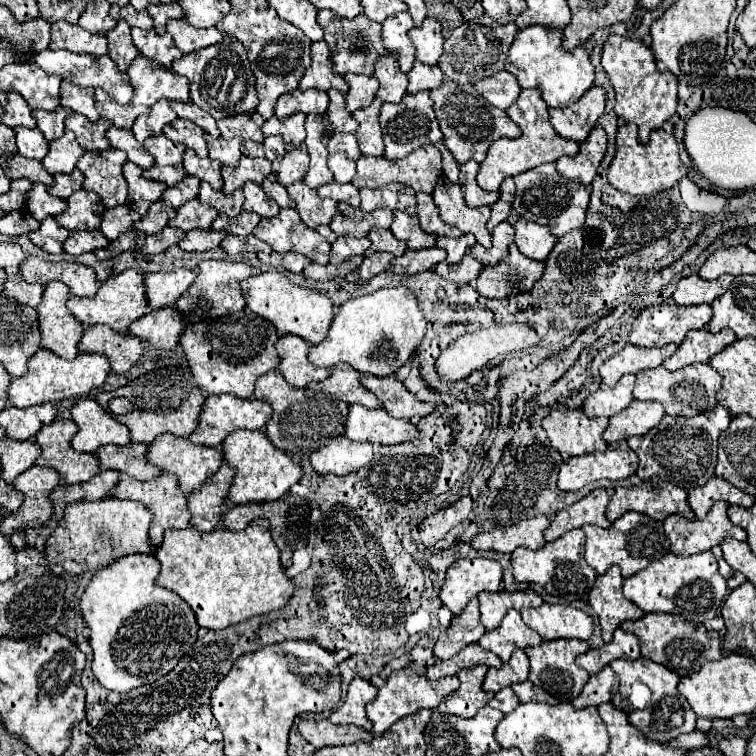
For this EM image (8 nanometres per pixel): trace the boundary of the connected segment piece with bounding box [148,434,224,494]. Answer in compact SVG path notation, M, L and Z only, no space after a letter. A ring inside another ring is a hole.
M164 434L150 444L148 462L156 464L164 472L172 472L174 476L178 476L180 488L184 490L184 494L192 494L194 490L200 488L200 484L206 482L206 478L216 474L216 470L224 462L224 454L222 454L222 450L216 450L212 446L200 446L200 444L192 444L188 438L180 438L180 436L174 436L174 434Z

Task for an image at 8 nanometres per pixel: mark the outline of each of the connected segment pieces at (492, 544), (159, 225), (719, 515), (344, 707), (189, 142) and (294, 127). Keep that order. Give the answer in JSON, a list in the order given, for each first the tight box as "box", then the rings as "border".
[{"box":[472,516,550,554],"border":[[[536,516],[530,520],[524,520],[520,524],[514,524],[504,530],[492,530],[492,532],[480,532],[472,538],[474,550],[494,550],[502,554],[512,554],[514,548],[524,546],[530,550],[540,550],[544,540],[544,530],[550,526],[550,520],[544,516]]]},{"box":[134,200,176,234],"border":[[[158,200],[154,202],[148,212],[138,220],[134,222],[134,228],[136,230],[142,230],[146,234],[156,234],[160,232],[172,218],[176,218],[176,210],[168,204],[164,204],[164,200]]]},{"box":[662,502,746,556],"border":[[[716,502],[704,520],[686,520],[682,516],[668,516],[662,524],[670,540],[670,548],[678,556],[692,556],[710,550],[726,536],[746,540],[746,532],[734,526],[726,516],[728,504]]]},{"box":[330,678,378,732],"border":[[[354,678],[350,682],[346,700],[332,712],[330,720],[334,724],[354,724],[354,726],[360,726],[370,732],[372,724],[366,718],[366,704],[372,702],[376,698],[376,694],[378,694],[378,690],[368,680]]]},{"box":[164,118,208,158],"border":[[[176,118],[174,122],[170,122],[170,124],[164,126],[164,134],[166,134],[170,140],[182,142],[184,146],[196,150],[196,154],[198,154],[200,158],[206,158],[206,156],[208,156],[204,132],[202,132],[194,122]]]},{"box":[262,114,306,146],"border":[[[292,114],[288,118],[272,118],[272,120],[266,120],[264,126],[262,126],[262,132],[264,136],[274,136],[274,134],[280,134],[286,142],[290,142],[292,146],[300,146],[306,138],[306,130],[304,130],[304,120],[306,116],[304,114]]]}]

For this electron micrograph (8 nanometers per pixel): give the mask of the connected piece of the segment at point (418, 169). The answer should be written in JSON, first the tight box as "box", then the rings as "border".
{"box":[352,146,442,194],"border":[[[422,146],[422,148],[414,150],[412,154],[408,154],[406,158],[396,160],[396,162],[392,162],[392,160],[388,160],[384,156],[378,156],[378,158],[360,156],[358,172],[356,172],[352,184],[356,188],[382,188],[382,186],[386,186],[390,182],[402,182],[402,184],[414,188],[416,192],[432,194],[434,184],[440,178],[440,174],[442,174],[442,156],[440,156],[438,148],[436,146]]]}

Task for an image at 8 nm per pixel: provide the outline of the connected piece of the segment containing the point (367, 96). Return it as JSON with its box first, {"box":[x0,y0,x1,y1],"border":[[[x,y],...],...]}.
{"box":[344,74,378,112],"border":[[[346,74],[344,80],[350,84],[350,92],[346,94],[346,108],[350,112],[358,108],[366,108],[372,104],[378,82],[374,76],[362,76],[362,74]]]}

